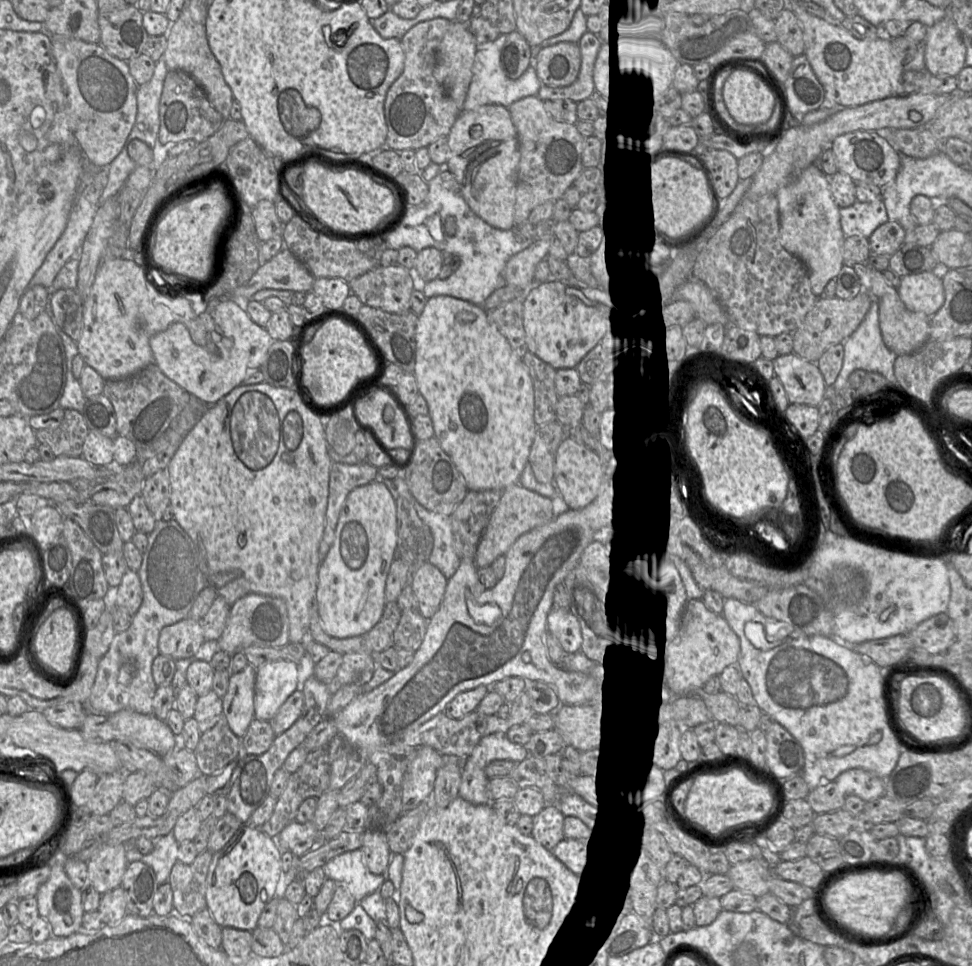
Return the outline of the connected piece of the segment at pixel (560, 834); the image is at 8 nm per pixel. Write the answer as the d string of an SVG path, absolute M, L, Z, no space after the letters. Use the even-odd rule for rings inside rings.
M548 803L533 817L532 837L544 848L551 851L565 838L565 816L556 803Z

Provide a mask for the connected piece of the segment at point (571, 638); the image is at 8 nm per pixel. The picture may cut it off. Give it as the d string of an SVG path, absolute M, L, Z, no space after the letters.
M552 609L547 616L547 630L566 654L580 652L583 642L581 626L568 609Z

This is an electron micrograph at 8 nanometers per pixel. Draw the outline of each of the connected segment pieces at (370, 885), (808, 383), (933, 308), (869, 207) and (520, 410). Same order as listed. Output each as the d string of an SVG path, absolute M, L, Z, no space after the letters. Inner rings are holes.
M361 848L334 857L321 868L327 878L347 888L356 902L380 891L380 886L388 879L388 875L376 875L369 871Z
M790 353L775 358L773 368L790 404L818 407L824 399L826 384L817 363Z
M941 267L939 271L923 272L901 277L898 293L906 308L912 312L924 313L927 316L933 316L937 313L944 303L942 277Z
M882 199L856 201L849 207L840 208L839 212L845 237L862 236L868 239L880 225L889 221Z
M451 296L428 298L416 327L416 364L413 372L429 407L435 438L451 457L469 490L499 490L517 484L528 463L538 426L534 420L533 381L523 360L488 320L482 305Z

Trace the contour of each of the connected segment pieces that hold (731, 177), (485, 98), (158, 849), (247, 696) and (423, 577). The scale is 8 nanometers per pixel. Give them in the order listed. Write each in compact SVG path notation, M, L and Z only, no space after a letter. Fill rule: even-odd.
M709 149L704 161L709 168L717 195L726 199L739 182L738 159L726 150Z
M500 34L494 41L477 44L472 80L463 105L463 110L473 110L486 104L499 104L508 108L512 103L523 97L536 96L538 94L542 83L533 65L529 66L517 79L509 78L503 71L500 56L506 40L506 35Z
M170 833L154 840L153 850L146 855L141 854L134 846L126 846L127 862L141 861L150 866L160 884L168 882L170 871L178 861L178 845Z
M248 664L242 671L231 674L226 694L222 697L223 716L230 729L242 738L254 719L254 688L256 667Z
M428 562L411 573L409 586L418 602L418 612L429 620L438 610L448 580L435 566Z

